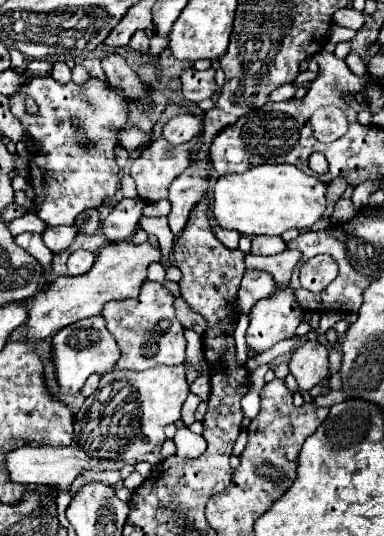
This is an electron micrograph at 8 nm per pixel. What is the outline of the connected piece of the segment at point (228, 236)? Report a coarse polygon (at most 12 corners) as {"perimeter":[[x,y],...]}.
{"perimeter":[[213,227],[215,237],[229,249],[237,249],[239,233]]}

